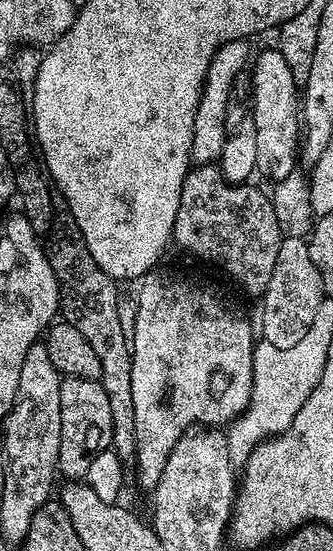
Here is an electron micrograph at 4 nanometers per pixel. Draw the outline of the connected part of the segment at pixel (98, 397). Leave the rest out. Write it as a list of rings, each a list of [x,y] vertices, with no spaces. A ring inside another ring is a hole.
[[[62,377],[59,388],[59,416],[61,443],[57,465],[60,473],[66,474],[64,477],[69,480],[84,479],[87,468],[91,468],[91,460],[95,460],[99,452],[110,449],[113,444],[111,404],[100,381],[92,378]]]

